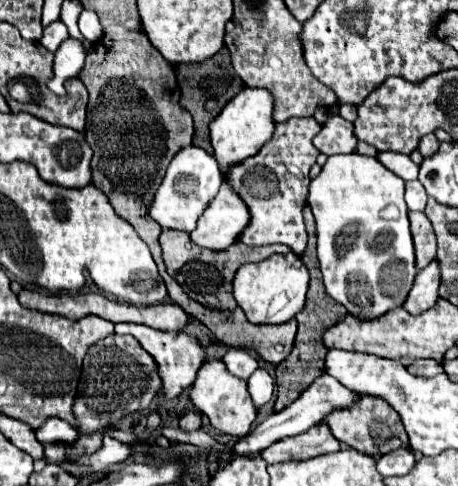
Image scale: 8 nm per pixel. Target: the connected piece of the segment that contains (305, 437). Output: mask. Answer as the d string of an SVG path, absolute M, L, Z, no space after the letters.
M319 423L297 437L273 443L265 451L261 451L261 455L267 463L281 463L281 461L301 461L333 451L339 451L339 441L333 437L333 433L329 433L329 427L325 423Z

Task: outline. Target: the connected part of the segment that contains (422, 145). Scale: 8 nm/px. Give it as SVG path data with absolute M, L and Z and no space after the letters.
M431 133L431 135L425 135L425 137L421 137L421 141L419 141L419 151L421 151L421 155L423 157L429 157L429 155L433 155L435 151L437 151L437 145L439 145L439 141L437 141L437 137Z

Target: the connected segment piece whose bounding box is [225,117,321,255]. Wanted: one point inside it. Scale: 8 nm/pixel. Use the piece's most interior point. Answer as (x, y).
(274, 183)

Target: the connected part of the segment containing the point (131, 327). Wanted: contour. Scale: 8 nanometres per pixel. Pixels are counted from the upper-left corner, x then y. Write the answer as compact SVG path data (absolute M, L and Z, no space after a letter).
M117 323L115 333L133 335L143 345L143 349L149 351L149 355L155 357L155 361L159 365L159 375L163 379L163 393L167 397L177 397L179 393L187 391L193 385L195 375L197 375L197 371L199 371L199 367L203 365L203 359L205 359L205 351L199 347L197 337L193 337L185 331L181 331L181 333L157 331L157 329L151 329L147 325L137 325L137 323Z

